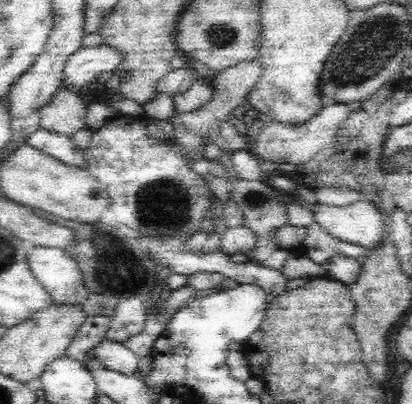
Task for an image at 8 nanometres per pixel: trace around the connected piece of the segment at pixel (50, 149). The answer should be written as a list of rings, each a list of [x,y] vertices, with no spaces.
[[[40,127],[25,139],[25,143],[67,165],[87,170],[83,149],[66,135]]]

